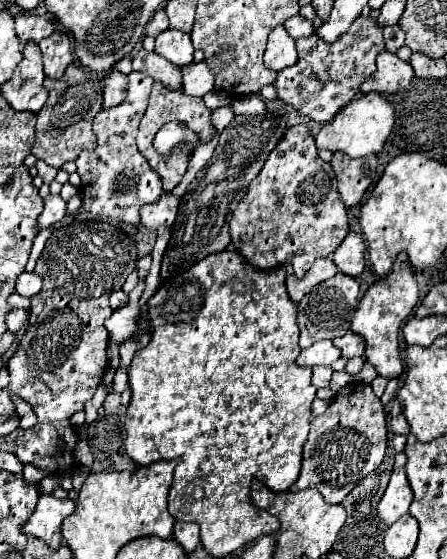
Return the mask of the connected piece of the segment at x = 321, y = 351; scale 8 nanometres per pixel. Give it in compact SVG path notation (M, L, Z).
M318 341L308 349L302 349L302 353L298 355L298 365L308 365L308 367L332 365L338 357L340 349L336 349L332 341Z

